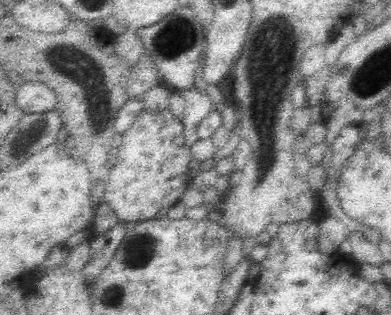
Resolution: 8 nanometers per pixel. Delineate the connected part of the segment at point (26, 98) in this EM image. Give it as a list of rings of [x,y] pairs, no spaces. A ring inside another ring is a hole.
[[[32,81],[19,86],[20,88],[16,90],[16,106],[24,111],[25,117],[36,117],[38,113],[48,112],[48,110],[55,108],[56,93],[46,84]]]

